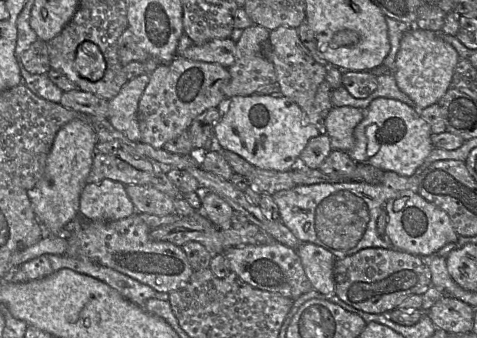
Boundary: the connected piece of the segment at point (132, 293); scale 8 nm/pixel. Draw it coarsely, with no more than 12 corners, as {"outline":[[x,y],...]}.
{"outline":[[49,254],[54,271],[68,268],[105,282],[142,308],[152,287],[112,268]]}

